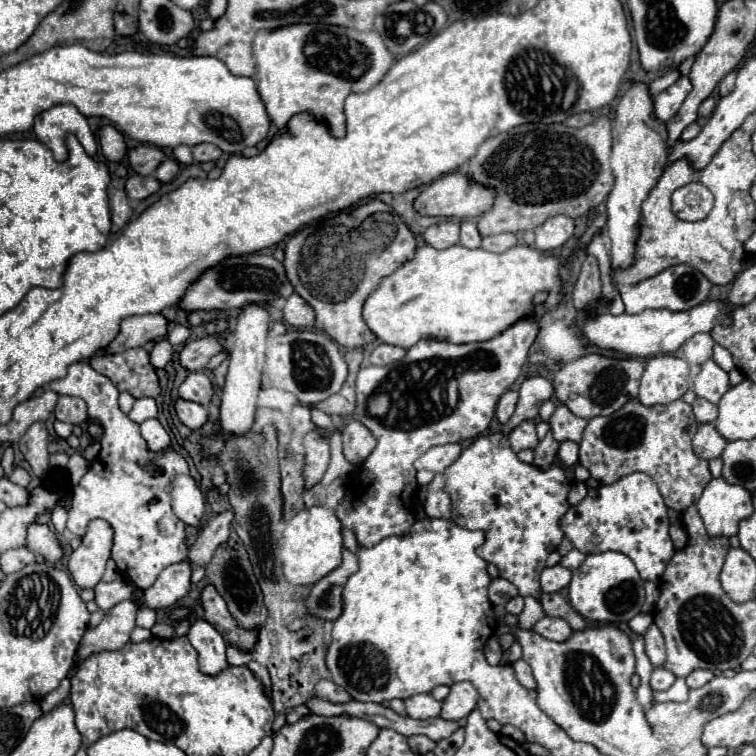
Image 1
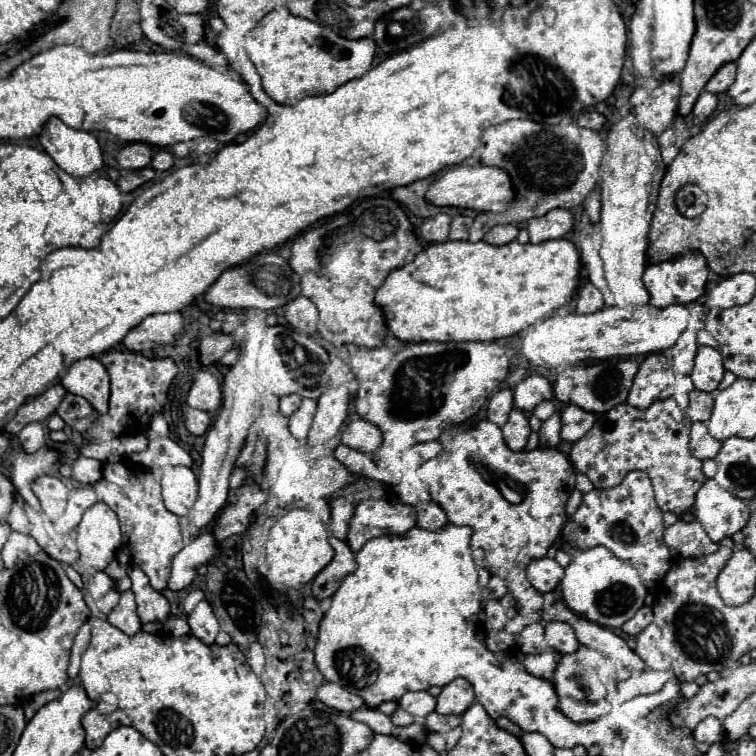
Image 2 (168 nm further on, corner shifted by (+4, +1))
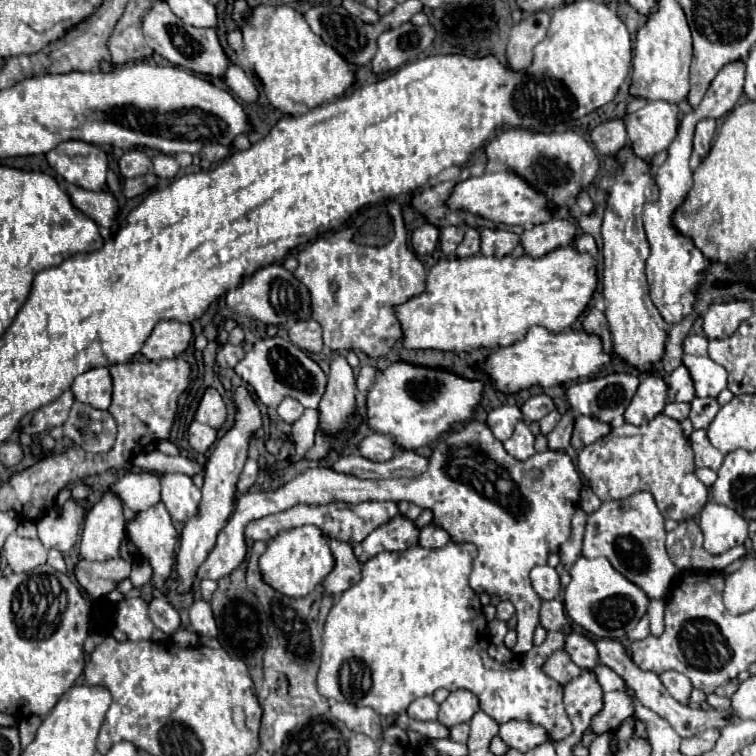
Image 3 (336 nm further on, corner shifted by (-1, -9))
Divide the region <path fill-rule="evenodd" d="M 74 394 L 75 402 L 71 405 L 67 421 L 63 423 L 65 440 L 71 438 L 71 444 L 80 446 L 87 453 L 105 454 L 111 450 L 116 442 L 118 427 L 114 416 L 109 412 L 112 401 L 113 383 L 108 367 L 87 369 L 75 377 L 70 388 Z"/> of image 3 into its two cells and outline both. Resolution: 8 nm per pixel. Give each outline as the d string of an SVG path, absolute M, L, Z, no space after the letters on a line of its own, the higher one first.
M108 367L87 369L75 377L70 388L75 401L89 404L98 410L108 410L112 401L113 383Z
M75 401L67 421L63 423L65 440L80 446L87 453L105 454L116 442L118 427L108 410L98 410Z

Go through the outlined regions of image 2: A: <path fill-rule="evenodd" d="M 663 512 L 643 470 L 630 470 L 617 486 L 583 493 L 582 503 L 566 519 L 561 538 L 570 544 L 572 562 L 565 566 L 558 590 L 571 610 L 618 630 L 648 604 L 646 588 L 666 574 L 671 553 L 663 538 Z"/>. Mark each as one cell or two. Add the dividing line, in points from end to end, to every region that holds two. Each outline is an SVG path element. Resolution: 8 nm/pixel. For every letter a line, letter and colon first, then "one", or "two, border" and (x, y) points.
A: two, border (570, 550), (603, 545), (616, 556), (629, 561), (648, 584)

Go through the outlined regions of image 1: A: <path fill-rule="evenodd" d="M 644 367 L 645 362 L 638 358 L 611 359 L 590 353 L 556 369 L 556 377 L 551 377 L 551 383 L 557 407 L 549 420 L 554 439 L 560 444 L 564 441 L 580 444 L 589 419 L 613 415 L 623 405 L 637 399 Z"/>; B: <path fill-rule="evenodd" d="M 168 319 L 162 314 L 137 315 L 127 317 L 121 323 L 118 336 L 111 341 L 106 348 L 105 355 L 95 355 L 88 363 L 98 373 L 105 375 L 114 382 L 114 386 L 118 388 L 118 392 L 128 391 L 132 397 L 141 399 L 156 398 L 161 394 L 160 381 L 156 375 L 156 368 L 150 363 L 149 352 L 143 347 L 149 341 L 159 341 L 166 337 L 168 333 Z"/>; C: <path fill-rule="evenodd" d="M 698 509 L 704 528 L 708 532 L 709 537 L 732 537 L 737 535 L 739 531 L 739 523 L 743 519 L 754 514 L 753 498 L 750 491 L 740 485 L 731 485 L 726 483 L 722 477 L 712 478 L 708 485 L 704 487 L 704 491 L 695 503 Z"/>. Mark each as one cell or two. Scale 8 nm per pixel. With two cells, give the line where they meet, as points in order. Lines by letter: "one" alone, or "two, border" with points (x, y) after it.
A: two, border (557, 403), (565, 404), (575, 414), (587, 420)
B: two, border (142, 348), (133, 347), (121, 352), (106, 354)
C: one

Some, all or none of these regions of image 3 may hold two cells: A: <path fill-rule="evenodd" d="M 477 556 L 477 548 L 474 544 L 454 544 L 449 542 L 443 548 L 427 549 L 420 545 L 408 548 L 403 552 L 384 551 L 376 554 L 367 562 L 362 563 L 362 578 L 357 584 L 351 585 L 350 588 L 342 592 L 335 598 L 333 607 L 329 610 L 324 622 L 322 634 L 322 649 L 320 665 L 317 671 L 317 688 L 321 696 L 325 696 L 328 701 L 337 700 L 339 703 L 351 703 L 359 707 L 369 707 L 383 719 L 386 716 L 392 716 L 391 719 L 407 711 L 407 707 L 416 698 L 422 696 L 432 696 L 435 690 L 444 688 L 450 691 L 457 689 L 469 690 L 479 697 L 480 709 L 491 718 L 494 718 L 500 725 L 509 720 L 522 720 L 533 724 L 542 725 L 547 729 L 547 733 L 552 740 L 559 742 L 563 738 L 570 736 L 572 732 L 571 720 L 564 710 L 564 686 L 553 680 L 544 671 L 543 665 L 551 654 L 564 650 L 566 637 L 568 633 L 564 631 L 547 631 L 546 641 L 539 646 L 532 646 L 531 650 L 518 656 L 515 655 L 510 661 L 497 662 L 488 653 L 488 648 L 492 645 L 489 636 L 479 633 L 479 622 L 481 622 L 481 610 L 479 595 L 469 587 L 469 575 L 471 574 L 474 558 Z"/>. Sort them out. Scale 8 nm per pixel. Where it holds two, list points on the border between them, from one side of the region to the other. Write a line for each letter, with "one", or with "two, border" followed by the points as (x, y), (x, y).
A: one

